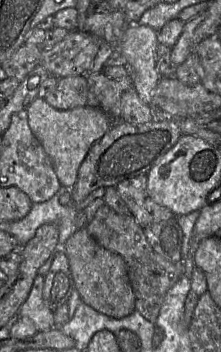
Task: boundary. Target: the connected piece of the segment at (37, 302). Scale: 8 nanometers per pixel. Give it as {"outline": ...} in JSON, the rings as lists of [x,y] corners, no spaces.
{"outline":[[[38,273],[25,303],[21,306],[17,317],[30,319],[37,331],[48,331],[55,327],[54,312],[43,300],[45,276]]]}

